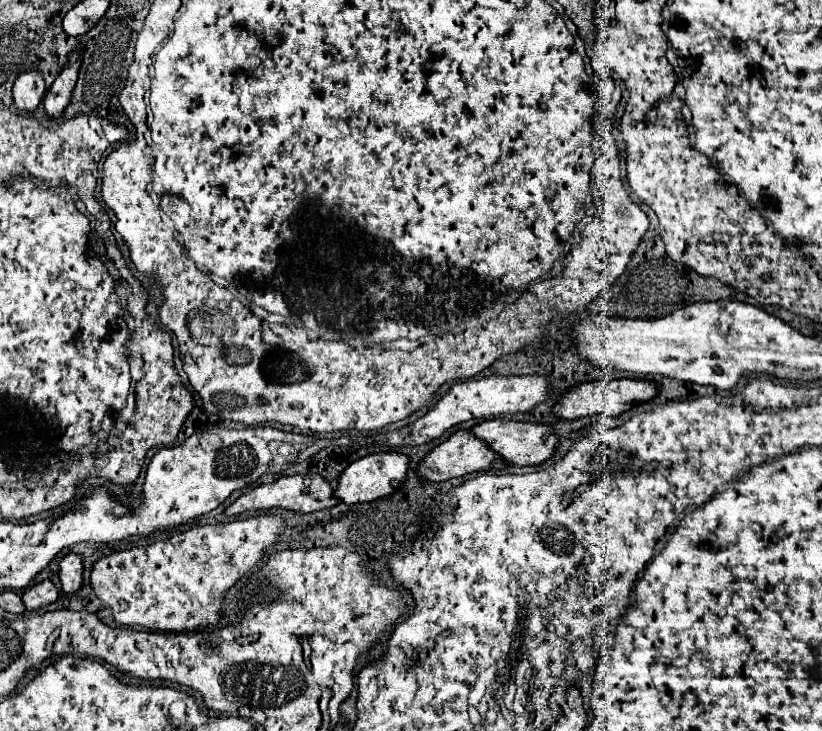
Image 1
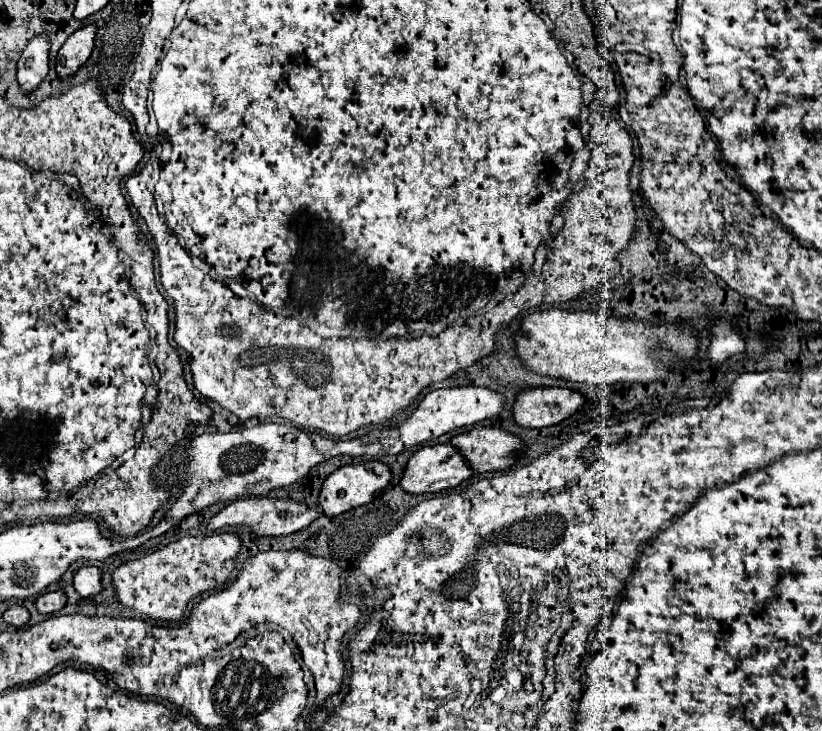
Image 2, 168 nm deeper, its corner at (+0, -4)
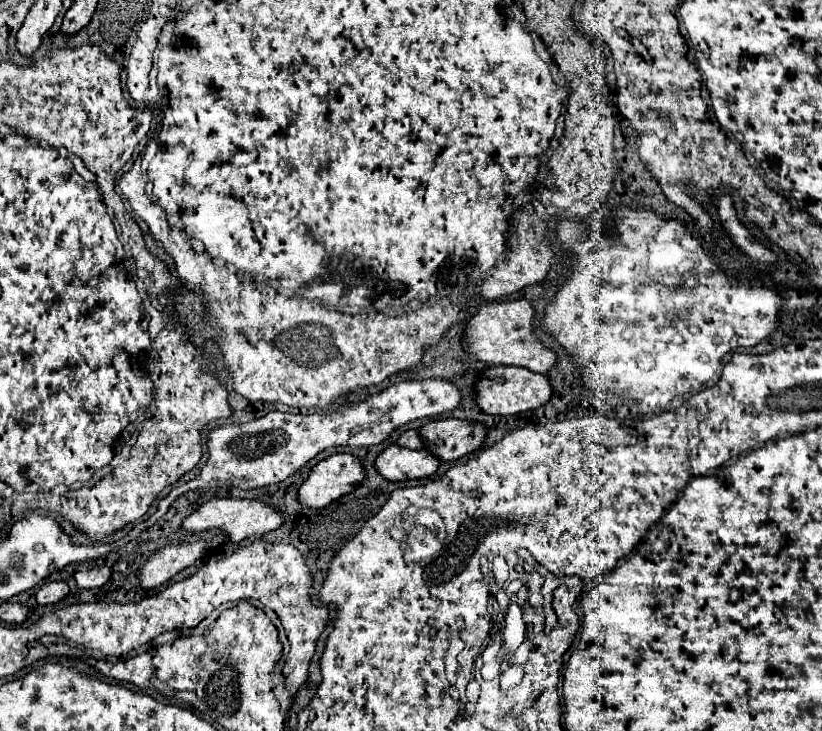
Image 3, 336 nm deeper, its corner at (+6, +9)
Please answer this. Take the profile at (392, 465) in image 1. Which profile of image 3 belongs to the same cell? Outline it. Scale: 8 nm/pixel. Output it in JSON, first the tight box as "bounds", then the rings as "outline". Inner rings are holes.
{"bounds":[298,455,364,509],"outline":[[[330,455],[312,467],[308,479],[298,489],[298,501],[306,507],[320,509],[352,493],[364,479],[362,461],[356,455]]]}

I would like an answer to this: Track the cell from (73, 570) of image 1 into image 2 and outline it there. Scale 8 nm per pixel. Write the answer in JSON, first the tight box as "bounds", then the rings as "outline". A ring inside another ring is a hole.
{"bounds":[74,566,102,598],"outline":[[[82,566],[76,576],[74,576],[74,588],[80,596],[84,598],[90,598],[90,596],[96,596],[100,590],[102,590],[102,572],[100,568],[96,566]]]}

